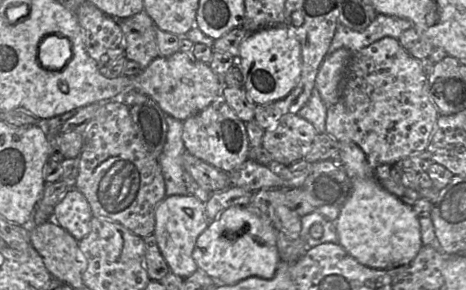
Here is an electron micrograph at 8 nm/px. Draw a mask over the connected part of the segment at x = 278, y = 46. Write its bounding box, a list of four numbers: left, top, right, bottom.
[235,25,301,104]

